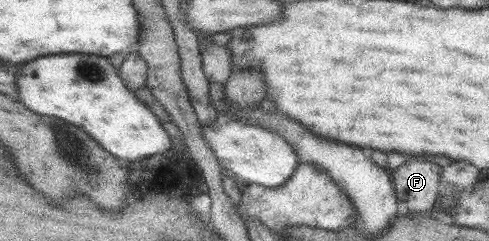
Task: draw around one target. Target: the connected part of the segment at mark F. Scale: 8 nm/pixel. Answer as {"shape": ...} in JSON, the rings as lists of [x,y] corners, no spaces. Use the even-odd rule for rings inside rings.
{"shape":[[[422,153],[421,155],[407,155],[405,156],[404,163],[392,170],[392,184],[396,198],[397,200],[404,200],[406,202],[408,213],[428,215],[432,204],[437,202],[436,197],[441,167],[436,163],[433,164],[425,160],[423,156],[427,155],[426,153]]]}

